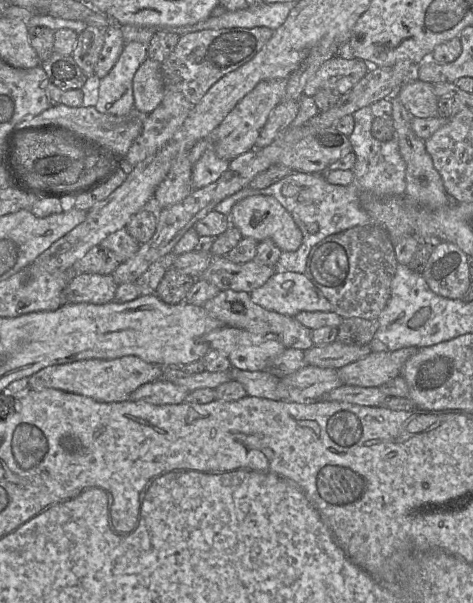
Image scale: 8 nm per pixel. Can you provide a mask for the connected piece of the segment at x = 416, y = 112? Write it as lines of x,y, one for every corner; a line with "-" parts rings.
413,79
403,84
394,95
414,117
426,119
438,116
439,98
431,83

